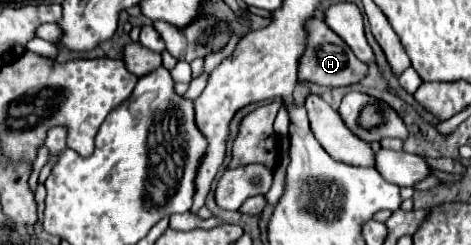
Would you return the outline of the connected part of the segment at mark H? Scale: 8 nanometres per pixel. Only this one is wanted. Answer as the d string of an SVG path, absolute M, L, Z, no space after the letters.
M320 17L308 19L304 27L308 33L308 39L306 39L306 49L302 53L302 59L298 61L300 81L312 81L326 87L346 87L346 85L358 83L366 75L366 65L356 59L350 47L346 47L346 43L338 39L338 35L330 31L330 27L326 27L326 23Z

